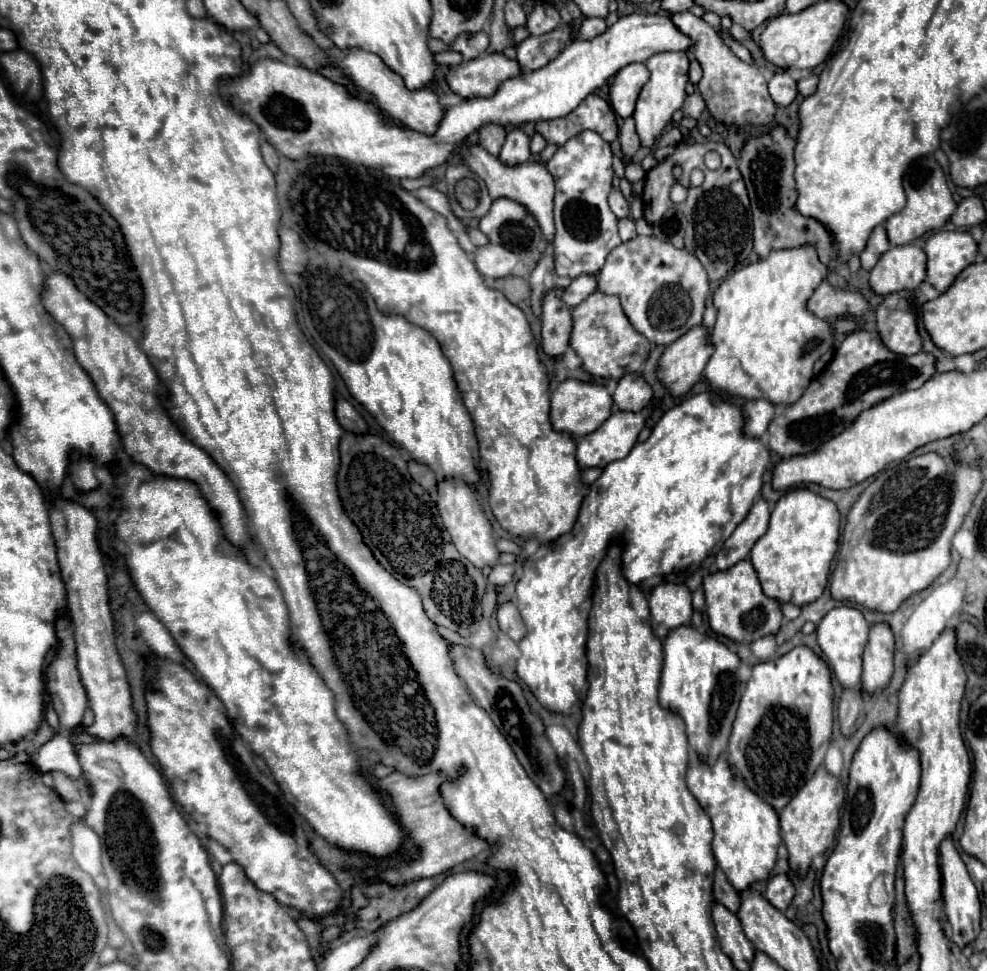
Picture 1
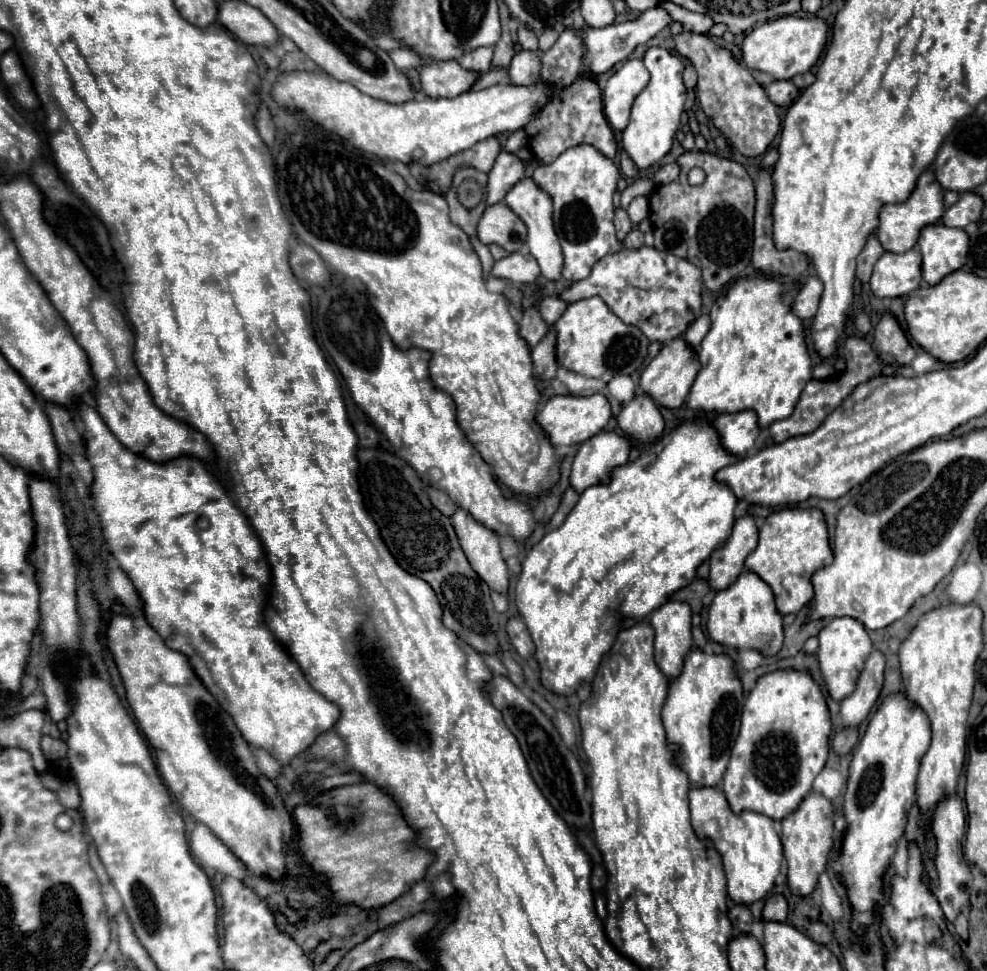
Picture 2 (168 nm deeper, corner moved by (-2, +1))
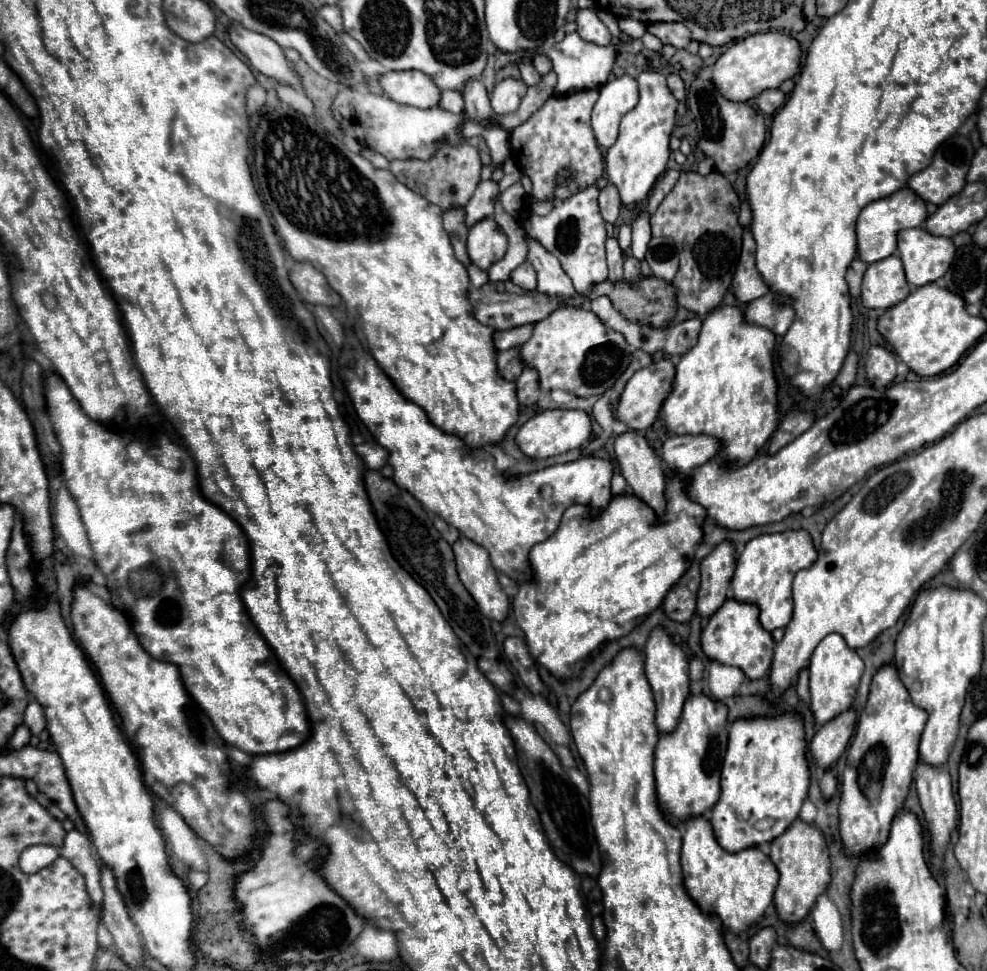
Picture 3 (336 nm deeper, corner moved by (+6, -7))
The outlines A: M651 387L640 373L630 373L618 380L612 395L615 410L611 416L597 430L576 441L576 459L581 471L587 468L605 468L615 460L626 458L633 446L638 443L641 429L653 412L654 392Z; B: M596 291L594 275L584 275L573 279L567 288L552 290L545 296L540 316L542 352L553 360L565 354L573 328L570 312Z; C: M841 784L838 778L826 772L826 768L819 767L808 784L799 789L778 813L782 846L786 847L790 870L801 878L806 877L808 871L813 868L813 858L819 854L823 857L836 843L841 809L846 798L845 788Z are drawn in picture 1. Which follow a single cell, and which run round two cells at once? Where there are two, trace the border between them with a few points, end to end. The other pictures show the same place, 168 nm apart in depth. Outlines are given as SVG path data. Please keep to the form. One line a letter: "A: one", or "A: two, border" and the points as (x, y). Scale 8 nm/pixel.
A: two, border (652, 404), (648, 404), (639, 411), (615, 410)
B: two, border (563, 289), (558, 298), (571, 309)
C: one

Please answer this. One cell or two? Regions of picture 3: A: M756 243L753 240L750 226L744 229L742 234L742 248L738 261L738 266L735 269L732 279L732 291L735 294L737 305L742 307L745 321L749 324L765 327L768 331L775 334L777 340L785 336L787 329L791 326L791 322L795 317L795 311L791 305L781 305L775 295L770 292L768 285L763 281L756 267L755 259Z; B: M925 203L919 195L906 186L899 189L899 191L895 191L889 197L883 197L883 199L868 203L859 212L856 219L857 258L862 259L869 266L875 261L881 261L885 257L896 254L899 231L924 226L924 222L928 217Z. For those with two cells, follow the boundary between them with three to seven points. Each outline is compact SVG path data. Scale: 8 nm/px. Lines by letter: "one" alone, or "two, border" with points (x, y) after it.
A: two, border (770, 292), (750, 300), (743, 307)
B: one

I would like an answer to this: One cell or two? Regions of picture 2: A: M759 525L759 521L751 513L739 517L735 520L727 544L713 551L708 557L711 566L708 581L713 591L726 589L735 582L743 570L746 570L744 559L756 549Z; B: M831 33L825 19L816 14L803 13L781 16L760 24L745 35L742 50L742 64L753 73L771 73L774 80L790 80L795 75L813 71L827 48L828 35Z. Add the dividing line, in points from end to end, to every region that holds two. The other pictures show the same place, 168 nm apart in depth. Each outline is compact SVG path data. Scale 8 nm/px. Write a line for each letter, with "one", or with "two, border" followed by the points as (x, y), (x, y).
A: one
B: one

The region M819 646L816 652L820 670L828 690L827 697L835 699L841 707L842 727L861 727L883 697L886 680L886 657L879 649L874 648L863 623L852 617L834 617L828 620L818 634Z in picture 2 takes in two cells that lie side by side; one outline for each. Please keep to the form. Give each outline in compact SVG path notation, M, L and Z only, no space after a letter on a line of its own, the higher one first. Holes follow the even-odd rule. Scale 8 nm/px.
M834 617L828 620L818 634L819 646L816 652L820 670L828 690L827 697L839 704L842 699L853 693L867 657L873 652L874 645L863 623L852 617Z
M873 648L873 652L867 657L865 666L857 679L853 693L839 702L841 707L842 727L861 727L867 723L867 719L883 697L884 682L886 680L886 657L879 649Z

